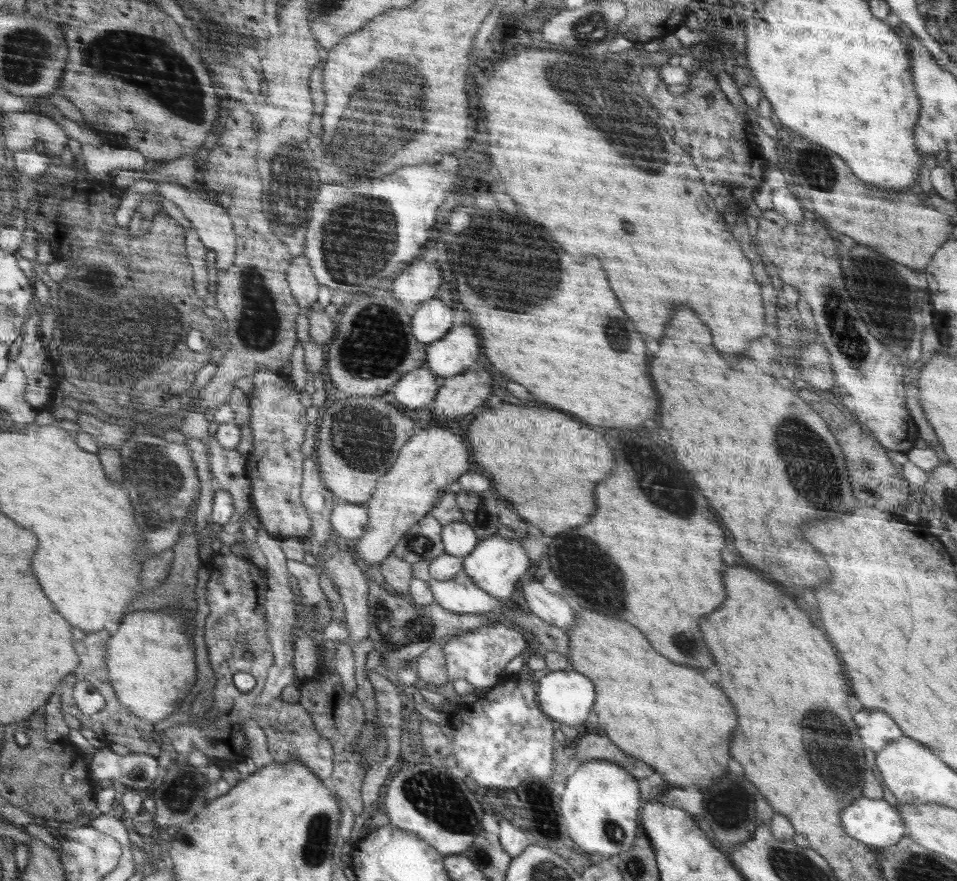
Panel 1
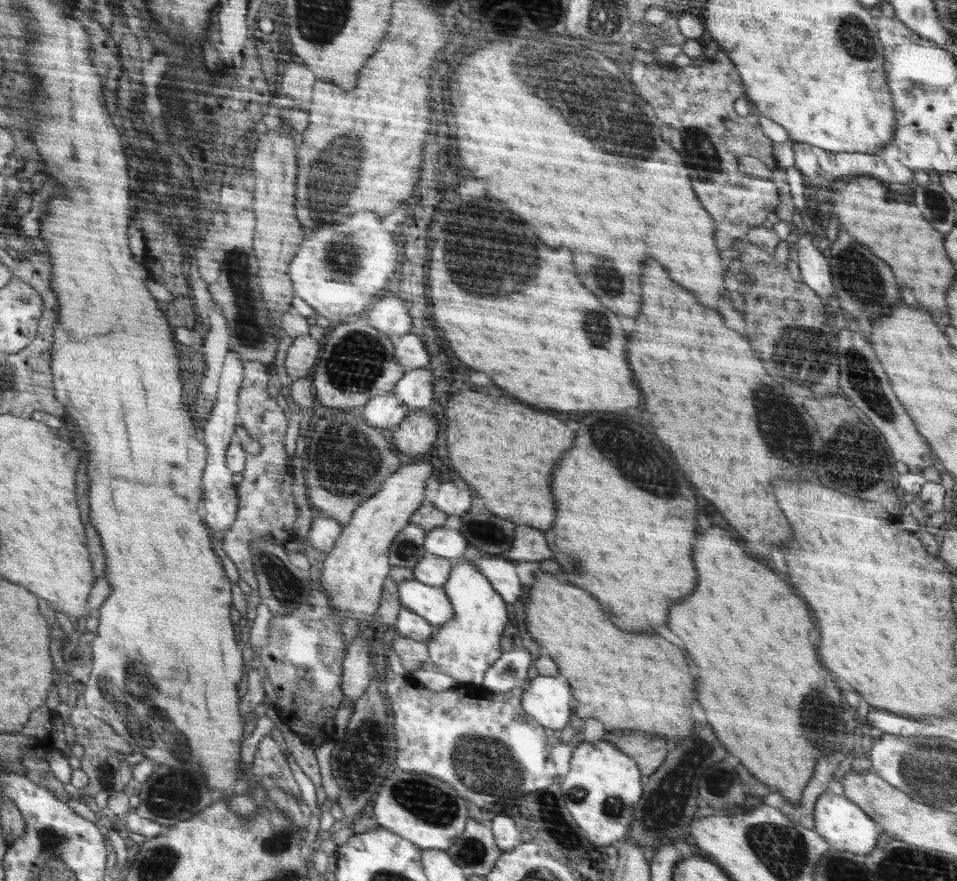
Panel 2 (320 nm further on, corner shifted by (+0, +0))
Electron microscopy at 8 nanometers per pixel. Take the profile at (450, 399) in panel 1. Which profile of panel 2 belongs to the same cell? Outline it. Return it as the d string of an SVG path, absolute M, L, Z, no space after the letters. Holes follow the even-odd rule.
M419 408L408 412L405 420L391 431L390 437L394 446L398 447L399 452L405 454L408 458L422 458L430 450L430 446L436 440L436 436L438 436L436 418L432 416L432 412L424 412L424 408Z

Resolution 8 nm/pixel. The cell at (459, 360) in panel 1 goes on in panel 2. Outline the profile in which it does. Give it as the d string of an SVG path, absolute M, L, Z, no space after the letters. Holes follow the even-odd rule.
M426 368L406 371L397 382L393 395L410 411L430 406L433 400L434 376Z

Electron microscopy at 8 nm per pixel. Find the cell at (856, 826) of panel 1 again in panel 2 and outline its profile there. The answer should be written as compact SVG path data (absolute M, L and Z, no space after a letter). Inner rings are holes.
M823 793L815 802L814 826L816 831L834 851L850 851L854 854L868 854L874 850L882 830L859 806L845 796Z

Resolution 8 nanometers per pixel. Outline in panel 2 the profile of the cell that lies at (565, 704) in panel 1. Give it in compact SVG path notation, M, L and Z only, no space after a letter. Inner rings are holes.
M539 675L527 685L522 697L526 714L546 728L564 728L576 704L566 678Z

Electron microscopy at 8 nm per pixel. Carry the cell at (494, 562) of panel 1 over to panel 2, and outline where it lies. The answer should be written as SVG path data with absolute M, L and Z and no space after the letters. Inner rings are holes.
M470 562L454 566L442 587L452 602L454 616L450 621L437 626L427 643L430 663L439 672L456 679L460 685L481 687L485 673L502 655L500 634L506 626L507 604L493 589L489 579Z

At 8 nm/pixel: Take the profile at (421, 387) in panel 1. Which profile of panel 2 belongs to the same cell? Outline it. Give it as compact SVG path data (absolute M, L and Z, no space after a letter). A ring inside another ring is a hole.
M393 393L374 397L360 410L370 426L390 432L400 425L410 412L409 408L404 406Z

